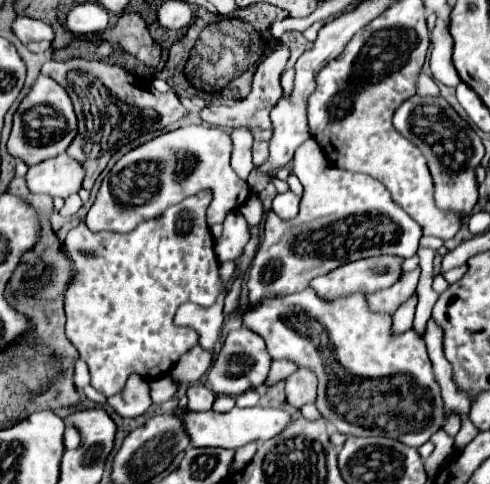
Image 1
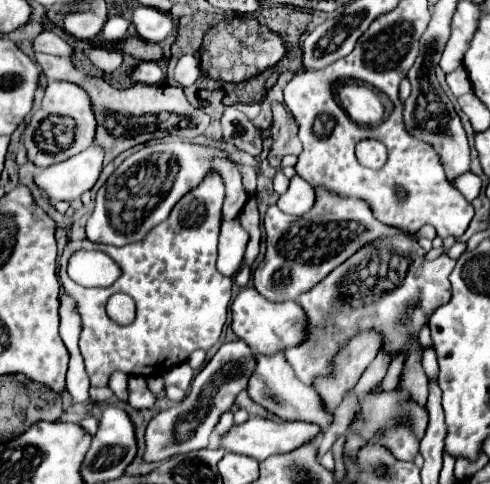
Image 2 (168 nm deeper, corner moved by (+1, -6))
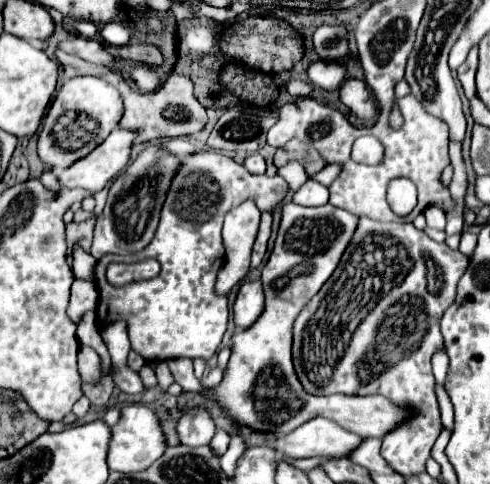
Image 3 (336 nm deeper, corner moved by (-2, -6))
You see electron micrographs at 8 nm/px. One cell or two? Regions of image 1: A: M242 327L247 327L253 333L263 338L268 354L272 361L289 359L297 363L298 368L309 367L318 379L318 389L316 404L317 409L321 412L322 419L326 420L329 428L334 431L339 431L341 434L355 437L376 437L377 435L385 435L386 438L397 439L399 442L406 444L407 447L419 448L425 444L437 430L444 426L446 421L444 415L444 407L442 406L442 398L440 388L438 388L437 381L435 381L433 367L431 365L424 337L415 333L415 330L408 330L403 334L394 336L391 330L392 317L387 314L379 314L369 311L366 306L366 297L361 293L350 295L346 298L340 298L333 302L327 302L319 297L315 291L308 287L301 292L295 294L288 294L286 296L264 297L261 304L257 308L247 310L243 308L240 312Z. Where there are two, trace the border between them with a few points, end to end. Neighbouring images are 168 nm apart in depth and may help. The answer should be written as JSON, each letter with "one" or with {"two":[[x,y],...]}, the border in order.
{"A":"one"}

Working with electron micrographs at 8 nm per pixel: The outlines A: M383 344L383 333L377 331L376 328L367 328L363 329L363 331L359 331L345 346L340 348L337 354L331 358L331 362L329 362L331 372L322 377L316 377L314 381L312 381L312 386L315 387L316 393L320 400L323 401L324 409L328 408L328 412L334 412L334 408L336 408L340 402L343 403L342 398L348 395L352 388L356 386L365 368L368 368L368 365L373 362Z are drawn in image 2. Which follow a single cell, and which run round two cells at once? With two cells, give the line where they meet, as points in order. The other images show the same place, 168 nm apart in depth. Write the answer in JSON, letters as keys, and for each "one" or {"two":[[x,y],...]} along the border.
{"A":"one"}

